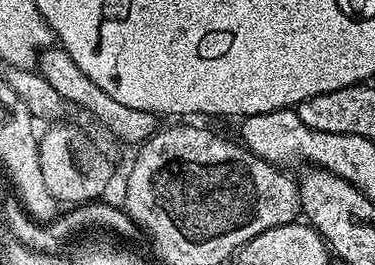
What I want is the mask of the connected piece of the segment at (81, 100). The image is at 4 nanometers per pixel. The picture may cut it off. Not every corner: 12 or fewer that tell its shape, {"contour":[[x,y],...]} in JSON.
{"contour":[[61,46],[37,70],[67,104],[83,107],[122,143],[159,130],[147,111],[112,101]]}

